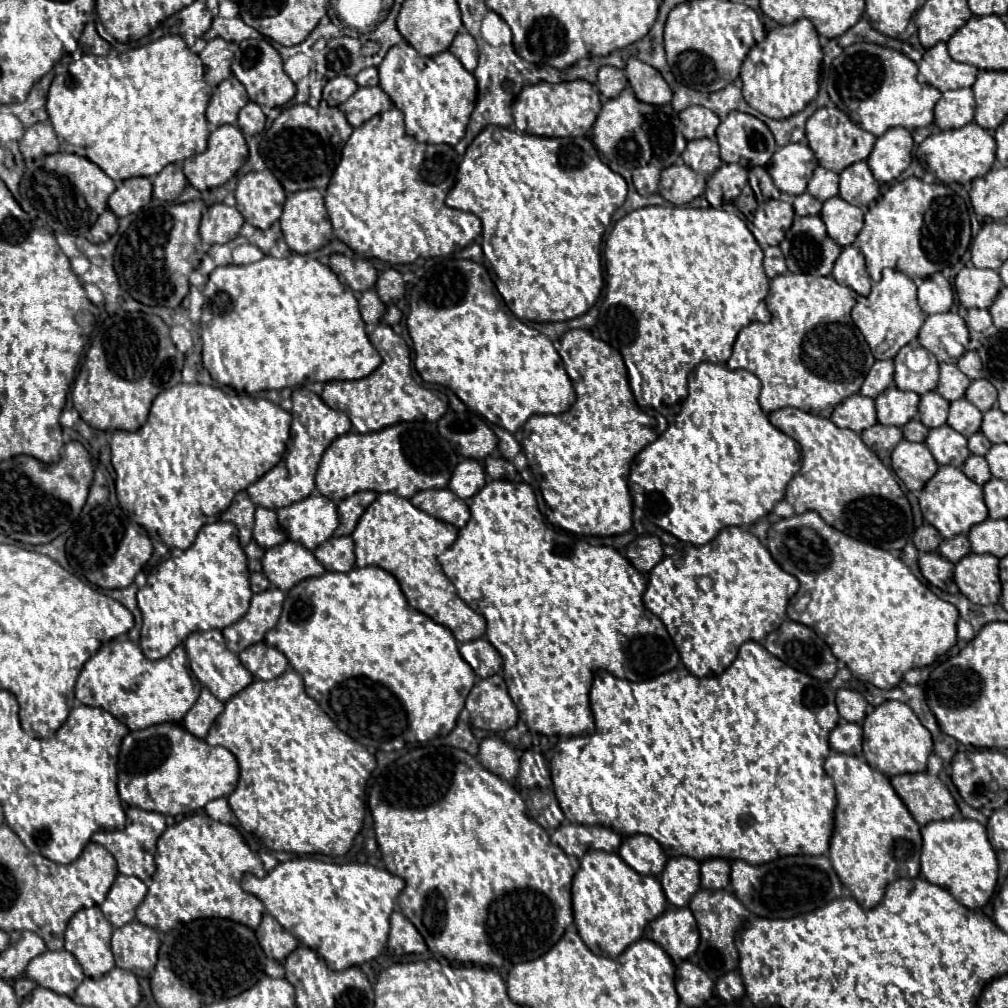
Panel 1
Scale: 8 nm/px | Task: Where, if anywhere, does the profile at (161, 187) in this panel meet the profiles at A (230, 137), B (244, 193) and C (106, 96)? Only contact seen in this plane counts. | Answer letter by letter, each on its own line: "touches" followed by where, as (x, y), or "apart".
A: touches (184, 173)
B: apart
C: touches (164, 167)

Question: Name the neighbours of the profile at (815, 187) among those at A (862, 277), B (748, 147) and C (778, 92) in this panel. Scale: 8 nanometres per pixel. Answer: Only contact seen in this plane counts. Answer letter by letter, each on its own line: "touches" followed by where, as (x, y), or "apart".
A: apart
B: apart
C: apart

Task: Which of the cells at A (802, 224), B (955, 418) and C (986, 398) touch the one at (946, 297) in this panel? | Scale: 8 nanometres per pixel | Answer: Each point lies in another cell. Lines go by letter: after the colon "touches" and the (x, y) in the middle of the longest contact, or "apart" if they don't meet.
A: apart
B: apart
C: apart

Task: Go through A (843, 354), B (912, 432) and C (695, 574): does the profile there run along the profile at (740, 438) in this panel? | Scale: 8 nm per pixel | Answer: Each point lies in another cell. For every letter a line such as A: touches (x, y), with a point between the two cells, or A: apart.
A: touches (759, 381)
B: apart
C: touches (717, 534)

